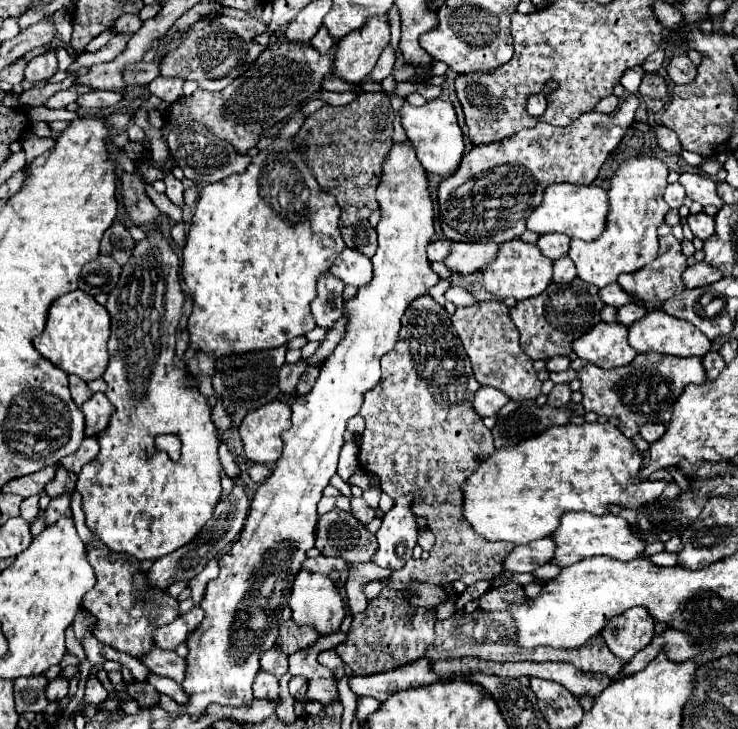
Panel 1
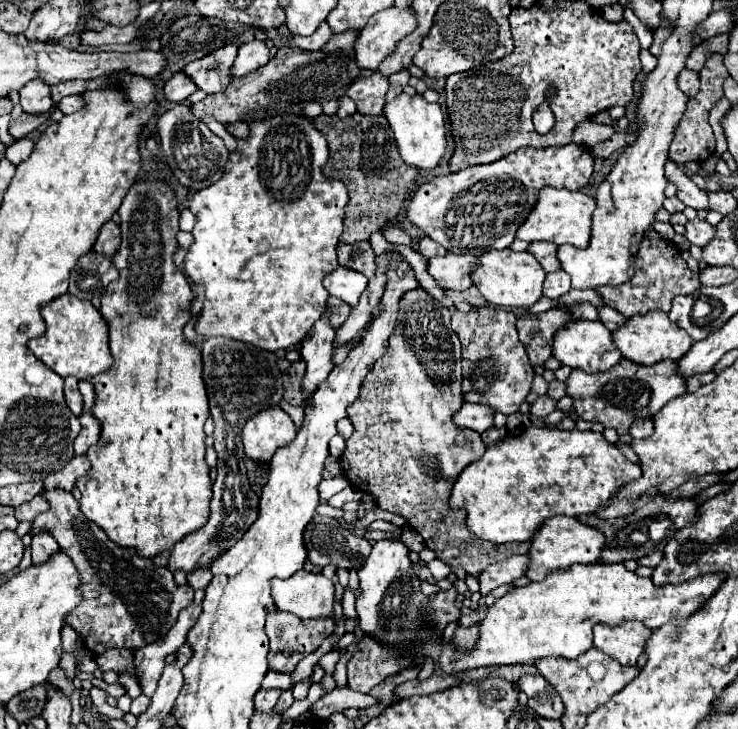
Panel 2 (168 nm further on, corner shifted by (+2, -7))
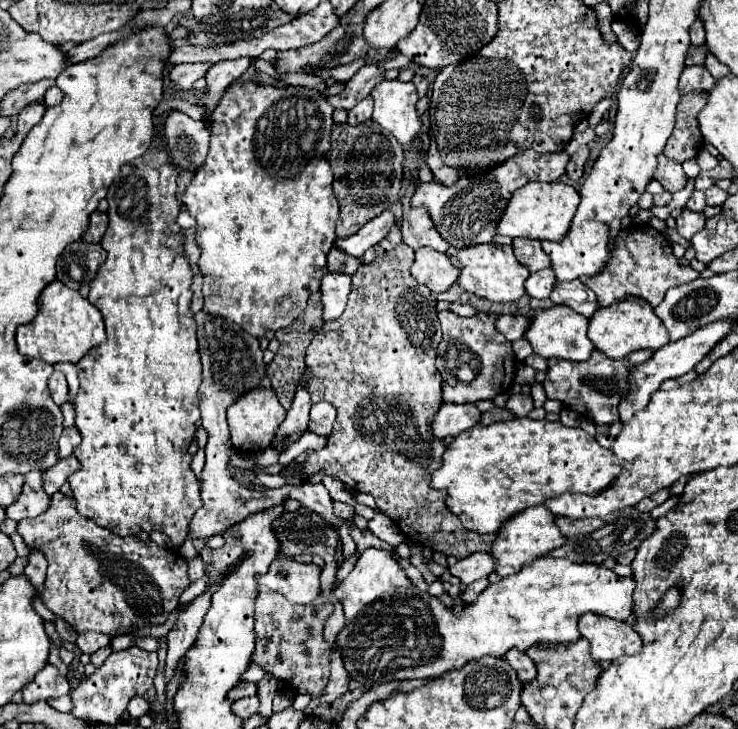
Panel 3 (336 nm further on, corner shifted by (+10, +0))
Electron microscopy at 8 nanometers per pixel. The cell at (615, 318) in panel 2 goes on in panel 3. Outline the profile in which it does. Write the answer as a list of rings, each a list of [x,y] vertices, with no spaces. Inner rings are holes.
[[[579,279],[567,281],[557,281],[553,286],[553,292],[549,296],[555,304],[561,304],[573,308],[575,312],[583,314],[585,318],[591,318],[593,312],[599,308],[595,294],[583,286]]]

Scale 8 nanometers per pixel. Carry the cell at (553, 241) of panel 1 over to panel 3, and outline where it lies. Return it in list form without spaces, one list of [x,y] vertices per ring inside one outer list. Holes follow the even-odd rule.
[[[513,238],[513,250],[515,250],[517,260],[521,260],[521,264],[527,266],[531,272],[551,266],[549,256],[543,252],[539,240],[531,240],[531,238]]]

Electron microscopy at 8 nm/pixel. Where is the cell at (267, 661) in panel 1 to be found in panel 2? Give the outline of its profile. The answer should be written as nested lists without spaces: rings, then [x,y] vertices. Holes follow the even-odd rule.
[[[259,689],[255,697],[255,709],[257,711],[269,711],[275,707],[281,691],[279,689]]]

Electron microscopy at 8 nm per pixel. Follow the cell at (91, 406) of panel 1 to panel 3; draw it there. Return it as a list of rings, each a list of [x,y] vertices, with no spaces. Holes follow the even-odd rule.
[[[73,426],[71,428],[65,428],[63,434],[61,434],[61,438],[59,438],[59,452],[57,452],[57,456],[59,458],[71,456],[77,444],[81,444],[81,434]]]

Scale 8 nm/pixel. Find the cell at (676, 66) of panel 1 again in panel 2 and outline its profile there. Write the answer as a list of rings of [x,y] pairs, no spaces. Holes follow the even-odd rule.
[[[683,69],[683,71],[679,73],[677,85],[679,85],[679,89],[681,89],[687,97],[693,97],[693,95],[699,91],[699,73],[695,73],[695,71],[691,71],[691,69]]]

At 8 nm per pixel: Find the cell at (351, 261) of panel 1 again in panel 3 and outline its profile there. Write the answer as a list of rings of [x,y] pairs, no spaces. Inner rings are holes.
[[[331,272],[325,274],[325,278],[321,280],[321,302],[325,322],[331,322],[343,314],[349,290],[351,290],[351,276]]]

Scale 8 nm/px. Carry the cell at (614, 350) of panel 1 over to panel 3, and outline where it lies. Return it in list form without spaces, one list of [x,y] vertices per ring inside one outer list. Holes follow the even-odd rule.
[[[555,304],[547,310],[537,308],[531,316],[529,328],[525,330],[525,338],[529,340],[533,352],[543,356],[543,358],[555,356],[555,358],[563,358],[563,360],[571,360],[571,362],[583,362],[595,350],[593,342],[587,338],[587,324],[589,324],[589,320],[583,318],[581,314],[577,314],[569,306],[557,306]]]

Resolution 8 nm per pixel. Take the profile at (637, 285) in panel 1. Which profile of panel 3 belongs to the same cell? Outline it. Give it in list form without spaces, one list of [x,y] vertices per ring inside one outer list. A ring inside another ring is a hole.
[[[633,224],[627,230],[621,230],[615,240],[613,258],[609,258],[609,266],[595,274],[593,278],[579,278],[587,288],[591,288],[597,296],[599,306],[609,306],[625,296],[637,296],[647,300],[651,306],[657,306],[669,288],[691,282],[699,276],[691,266],[681,266],[671,252],[669,240],[651,228],[649,224]]]

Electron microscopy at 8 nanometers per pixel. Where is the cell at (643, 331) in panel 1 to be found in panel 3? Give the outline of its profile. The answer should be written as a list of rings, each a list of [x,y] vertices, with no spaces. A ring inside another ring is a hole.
[[[629,296],[621,302],[615,302],[607,308],[597,308],[597,314],[589,318],[589,340],[595,344],[595,348],[609,358],[625,358],[627,354],[649,348],[657,350],[669,342],[669,334],[663,326],[663,322],[655,316],[653,306],[641,298]]]

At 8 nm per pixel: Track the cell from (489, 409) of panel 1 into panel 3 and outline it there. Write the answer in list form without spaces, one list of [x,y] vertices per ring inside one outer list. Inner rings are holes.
[[[443,404],[433,418],[431,430],[435,438],[445,440],[469,430],[473,424],[479,422],[479,418],[481,412],[475,404]]]

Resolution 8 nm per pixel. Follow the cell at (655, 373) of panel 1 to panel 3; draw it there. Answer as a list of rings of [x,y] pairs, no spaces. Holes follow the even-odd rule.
[[[599,350],[591,354],[587,362],[583,362],[583,370],[579,376],[579,362],[561,362],[561,358],[549,358],[547,360],[547,378],[543,382],[543,388],[547,392],[549,400],[559,400],[567,408],[575,410],[583,418],[593,420],[595,424],[613,424],[619,420],[617,414],[617,404],[627,392],[627,374],[633,362],[629,358],[623,360],[613,360],[601,354]],[[583,378],[583,382],[579,382]]]

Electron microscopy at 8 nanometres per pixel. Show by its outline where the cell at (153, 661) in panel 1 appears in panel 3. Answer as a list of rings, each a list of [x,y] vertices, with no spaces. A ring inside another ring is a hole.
[[[89,632],[89,634],[79,634],[77,636],[77,646],[81,648],[81,652],[85,654],[93,654],[97,648],[103,648],[109,644],[109,636],[105,634],[97,634],[97,632]]]

